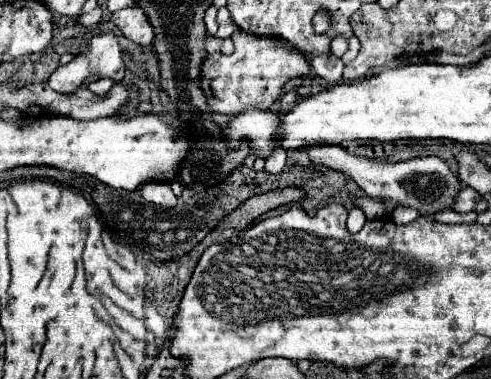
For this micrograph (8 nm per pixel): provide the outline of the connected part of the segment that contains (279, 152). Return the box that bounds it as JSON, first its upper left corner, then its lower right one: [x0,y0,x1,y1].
[265,137,285,173]

